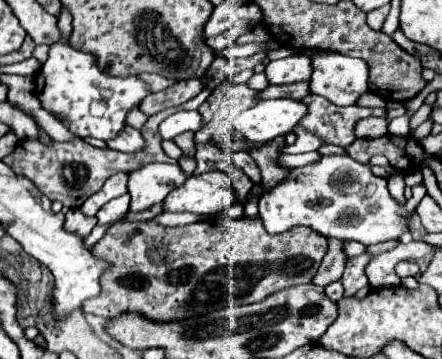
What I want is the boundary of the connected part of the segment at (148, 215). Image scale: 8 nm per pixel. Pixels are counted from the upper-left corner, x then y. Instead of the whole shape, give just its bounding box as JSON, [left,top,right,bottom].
[128,203,162,221]

